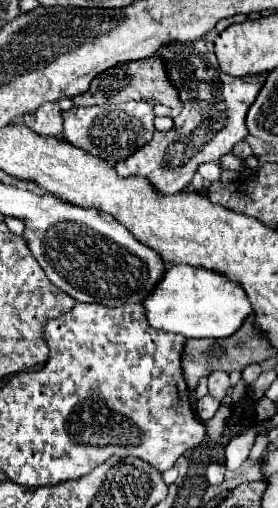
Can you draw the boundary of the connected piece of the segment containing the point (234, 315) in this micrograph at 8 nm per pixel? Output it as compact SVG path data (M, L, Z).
M173 264L143 300L149 326L163 332L183 334L185 338L227 338L251 314L247 294L229 278L187 264Z

